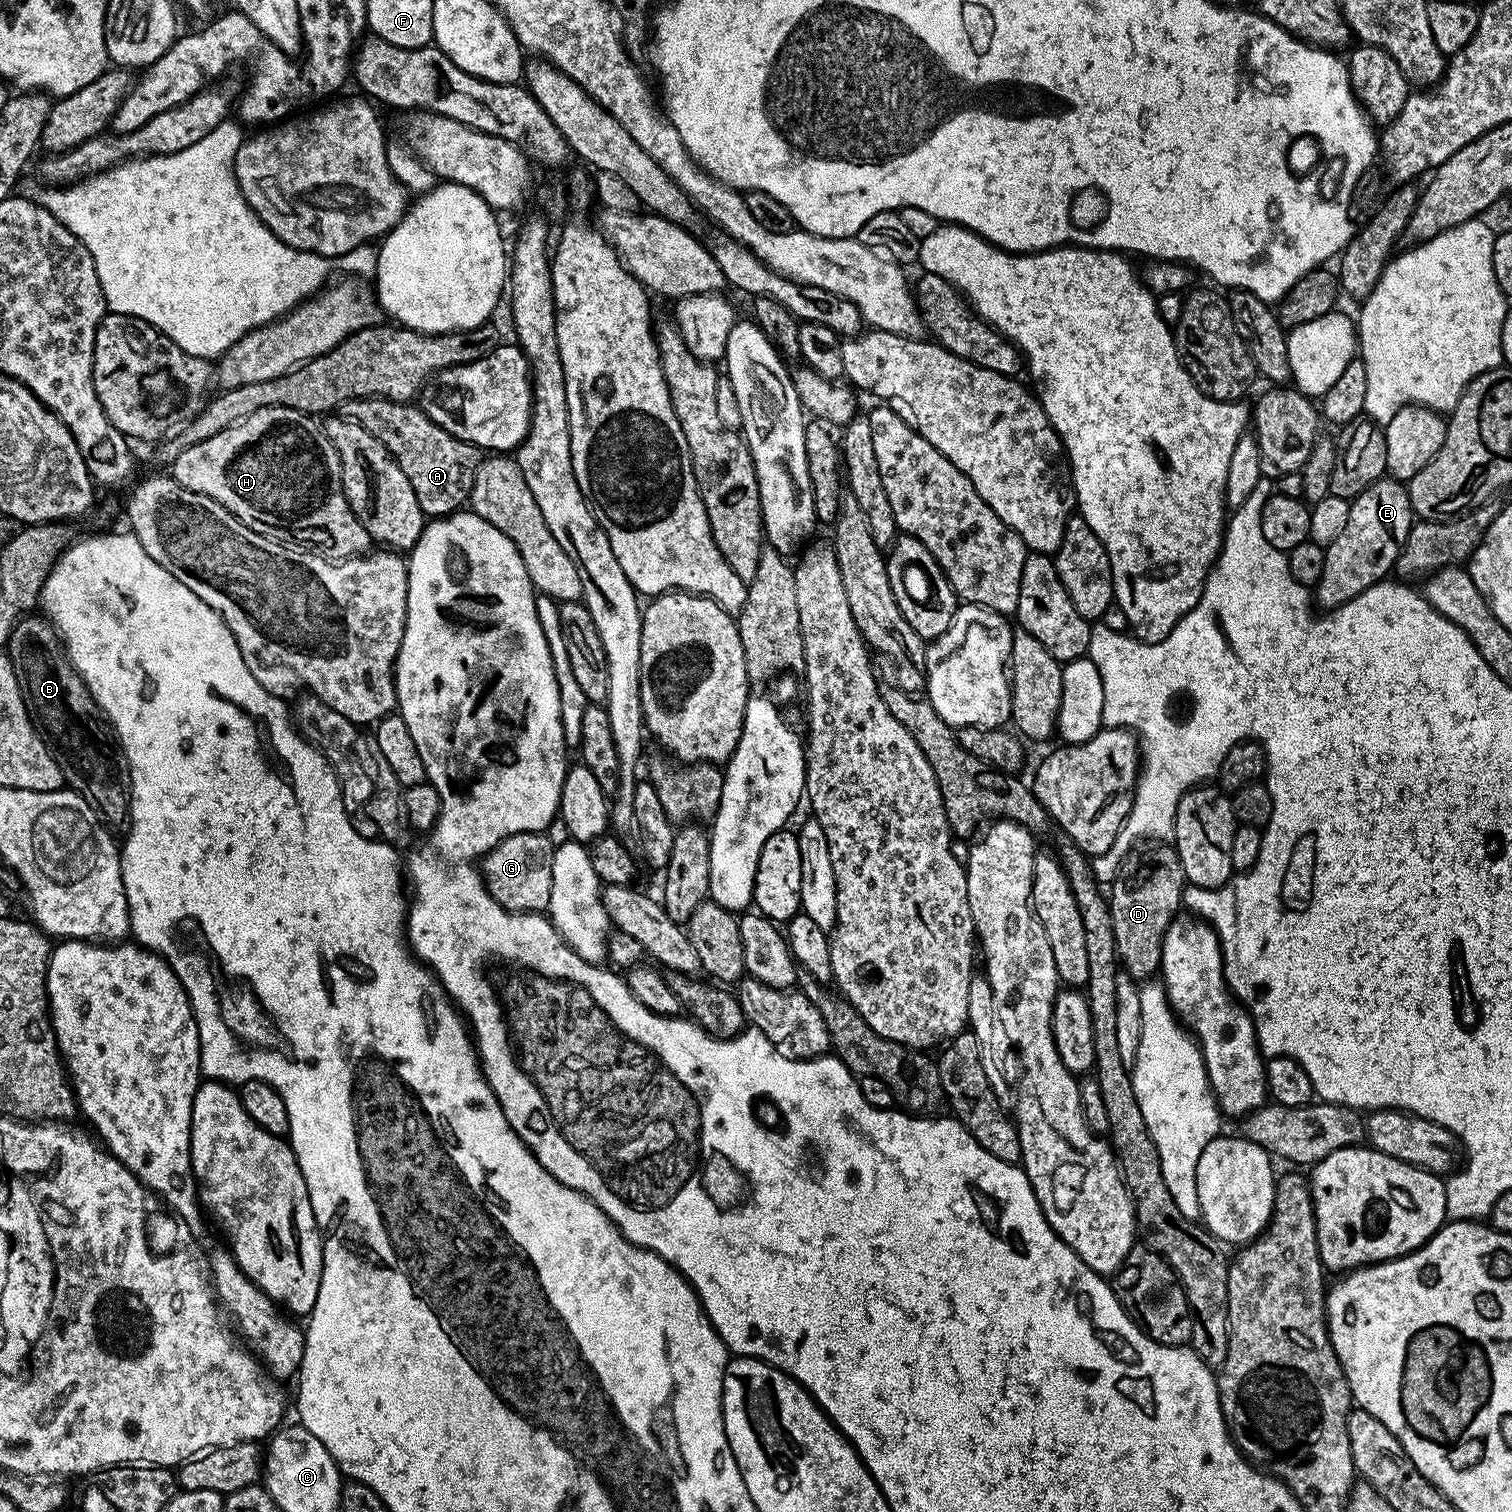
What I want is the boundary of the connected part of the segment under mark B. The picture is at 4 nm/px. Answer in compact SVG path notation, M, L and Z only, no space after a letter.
M28 614L14 626L6 645L6 655L16 667L20 689L26 702L26 710L32 719L32 725L40 731L44 743L59 757L60 769L64 771L65 781L80 797L95 810L97 816L109 829L123 829L130 820L132 806L132 775L126 754L120 748L120 741L108 722L108 717L101 712L98 702L90 694L86 682L78 670L68 660L68 651L56 631L51 619L40 614Z

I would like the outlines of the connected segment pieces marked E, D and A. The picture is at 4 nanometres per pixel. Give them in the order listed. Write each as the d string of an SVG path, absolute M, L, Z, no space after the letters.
M1385 478L1366 486L1362 494L1350 501L1346 526L1325 547L1326 566L1314 589L1315 603L1319 607L1321 604L1321 609L1331 610L1350 602L1362 590L1381 583L1387 577L1384 575L1395 569L1413 523L1408 489L1401 481Z
M1159 840L1137 843L1125 856L1110 891L1114 942L1123 971L1131 980L1151 981L1159 973L1166 930L1181 911L1186 891L1182 862L1175 847Z
M381 396L347 400L339 415L358 422L396 459L402 474L410 478L418 506L425 517L443 518L461 511L469 503L475 474L482 461L481 449L451 436L412 402L387 400Z

